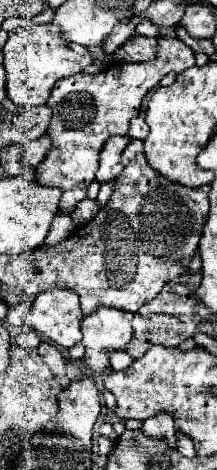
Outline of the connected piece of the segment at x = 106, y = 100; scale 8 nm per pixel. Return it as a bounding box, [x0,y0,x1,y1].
[36,38,196,214]

